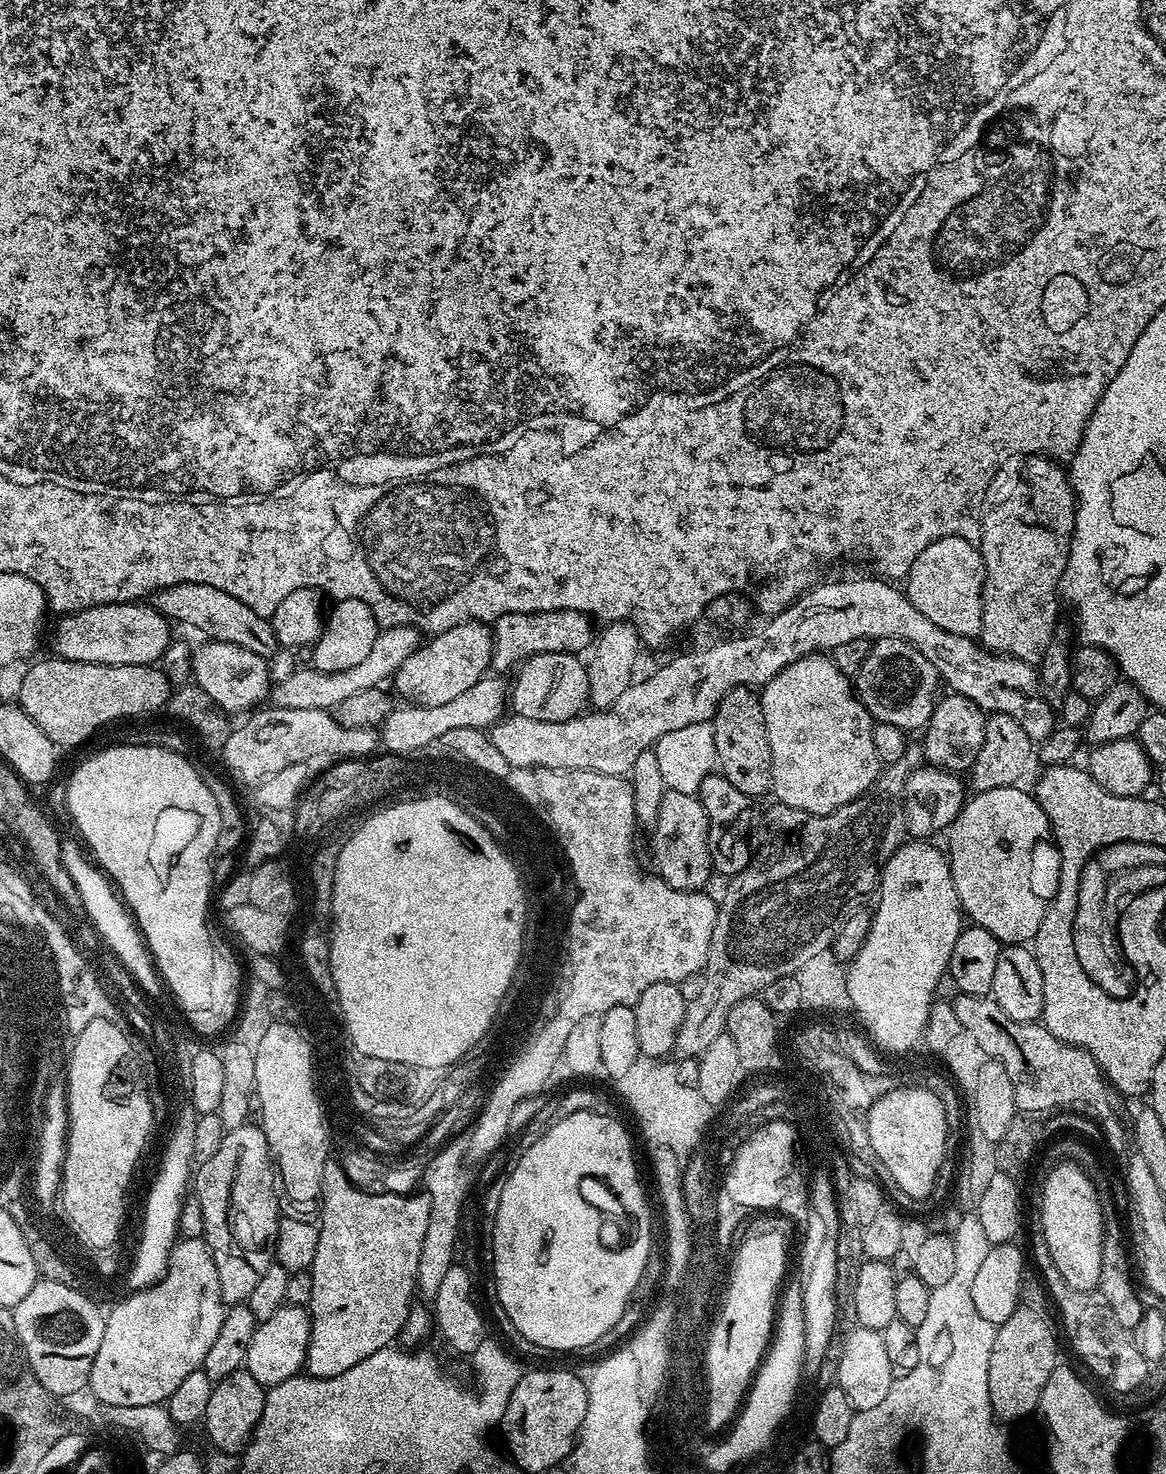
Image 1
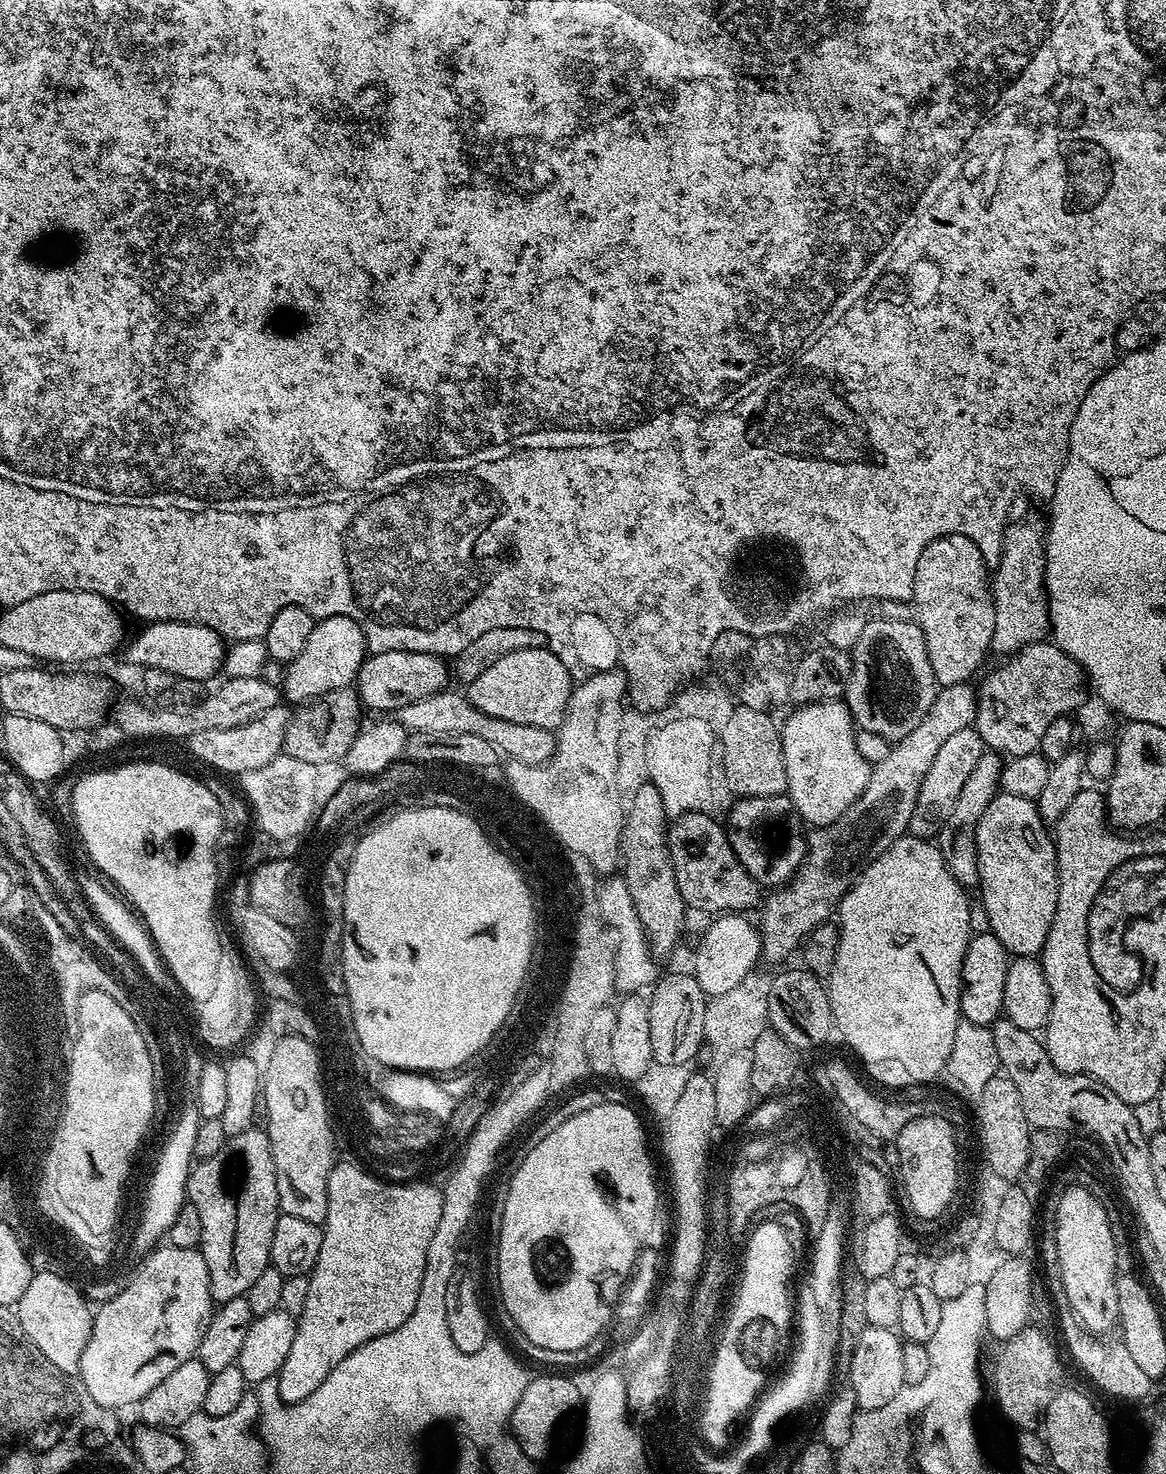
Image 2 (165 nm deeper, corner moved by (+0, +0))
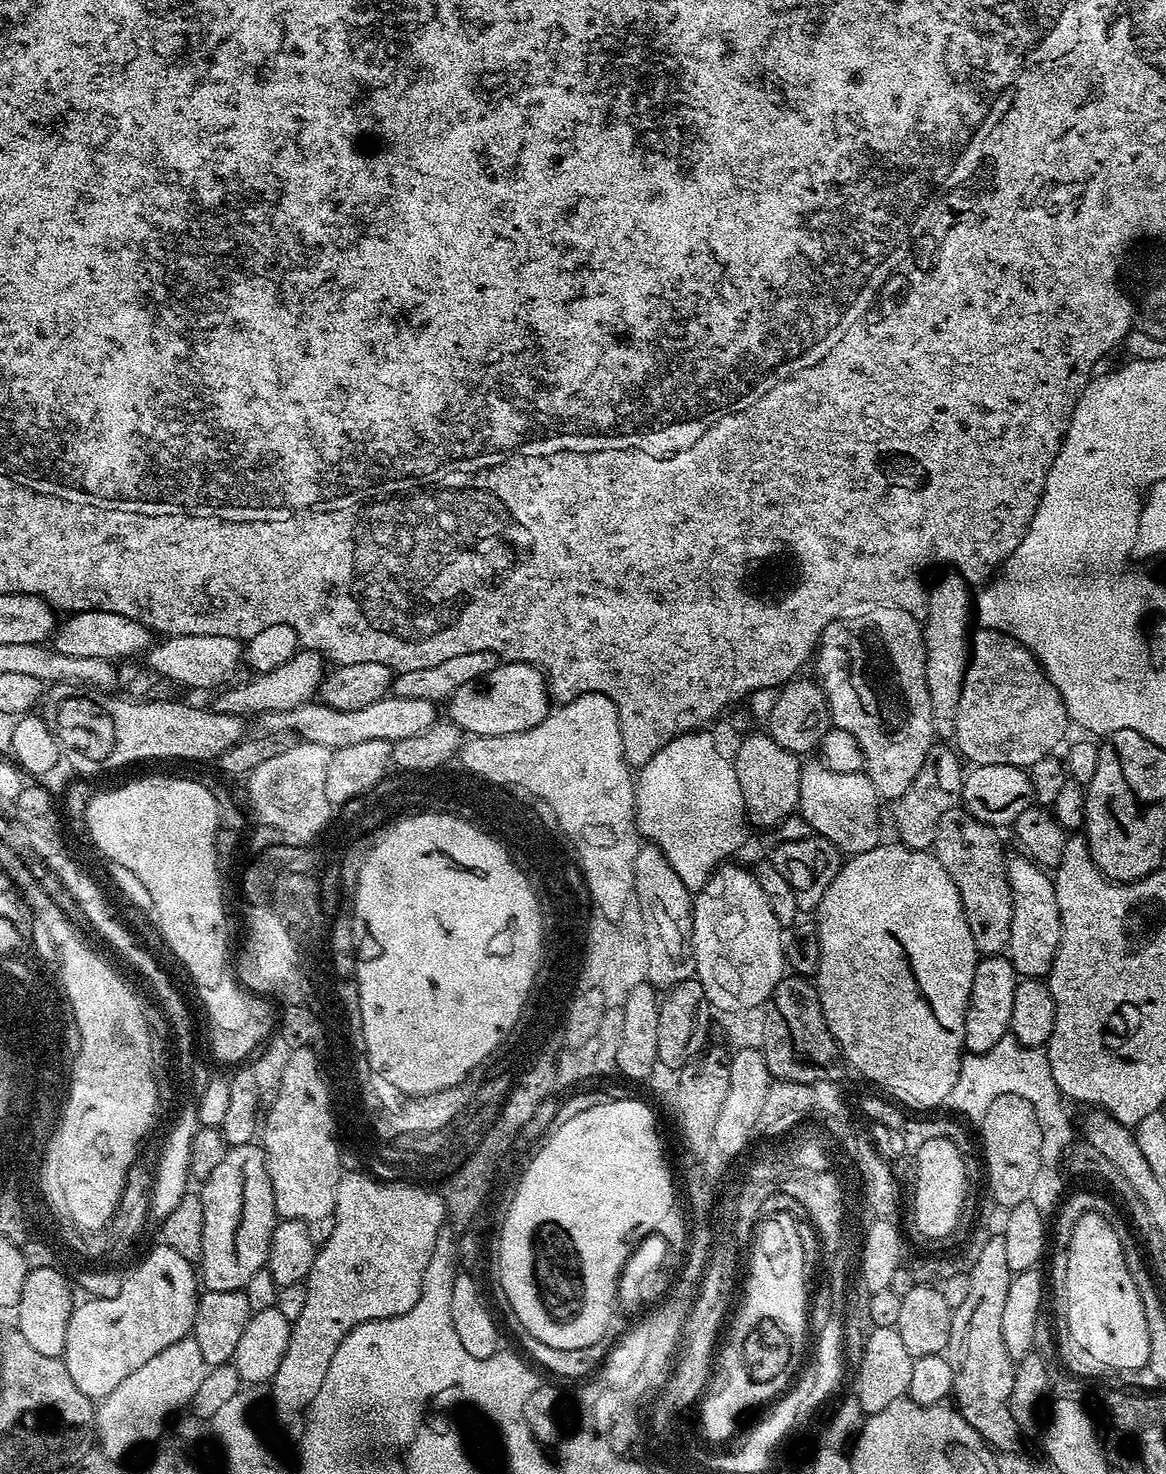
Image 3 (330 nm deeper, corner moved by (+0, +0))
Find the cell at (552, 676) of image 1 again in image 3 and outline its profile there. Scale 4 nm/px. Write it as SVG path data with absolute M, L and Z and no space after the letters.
M511 662L497 663L490 674L486 674L483 680L466 682L466 686L458 686L458 690L447 701L447 719L457 724L460 731L473 736L501 736L502 734L518 734L522 730L530 730L538 726L548 717L550 711L550 693L546 687L544 673L533 664L513 664Z

